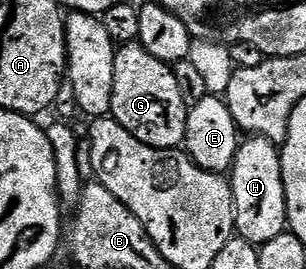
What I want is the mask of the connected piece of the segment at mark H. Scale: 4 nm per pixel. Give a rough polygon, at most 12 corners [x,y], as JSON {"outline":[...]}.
{"outline":[[248,136],[229,170],[235,231],[256,247],[288,232],[283,159]]}

